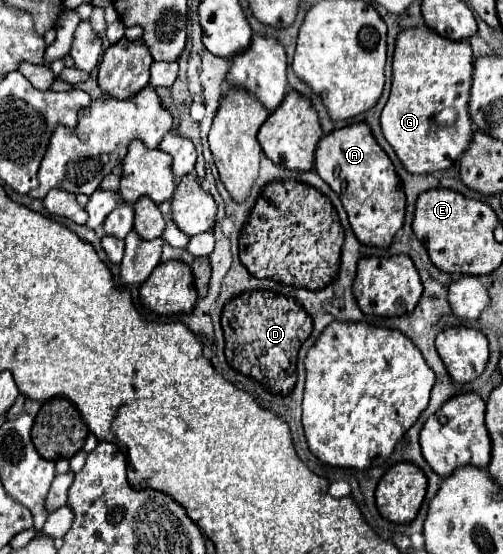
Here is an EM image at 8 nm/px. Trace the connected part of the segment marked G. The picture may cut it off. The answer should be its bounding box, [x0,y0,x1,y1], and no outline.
[381,29,473,173]

